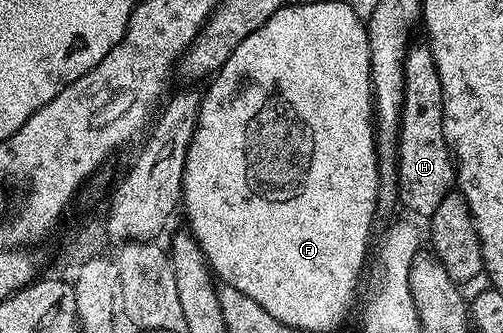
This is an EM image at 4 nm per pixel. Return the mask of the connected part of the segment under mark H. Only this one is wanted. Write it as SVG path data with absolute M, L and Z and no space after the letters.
M427 45L423 47L412 46L407 52L407 59L403 63L403 112L401 113L401 121L399 122L399 203L407 206L415 215L423 215L429 217L437 209L437 205L441 205L441 197L445 197L455 183L455 165L451 158L451 148L447 146L443 140L443 94L441 93L441 85L439 84L439 74L435 68L435 62L431 56L431 48Z

